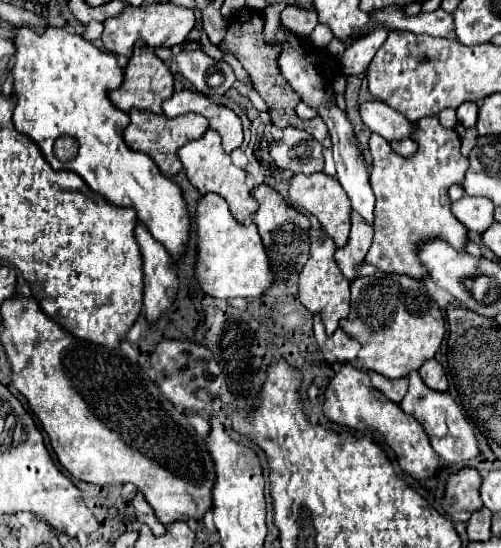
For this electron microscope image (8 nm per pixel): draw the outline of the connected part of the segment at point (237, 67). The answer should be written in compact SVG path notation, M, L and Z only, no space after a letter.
M223 53L223 61L227 61L231 67L233 67L233 71L235 71L235 75L237 75L237 79L239 81L243 81L243 83L249 83L252 85L252 82L249 81L249 75L243 71L243 67L241 67L241 63L233 57L233 55L229 55L229 53Z

